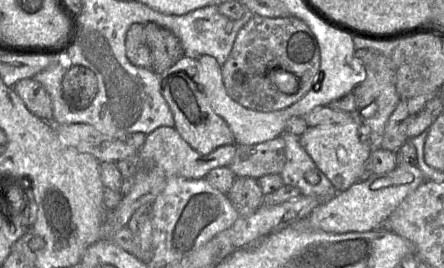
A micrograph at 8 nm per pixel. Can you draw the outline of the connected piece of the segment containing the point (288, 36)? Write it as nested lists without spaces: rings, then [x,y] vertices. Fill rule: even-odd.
[[[254,17],[238,32],[221,75],[227,94],[241,106],[259,112],[283,110],[302,99],[318,82],[320,46],[315,34],[295,17]]]

